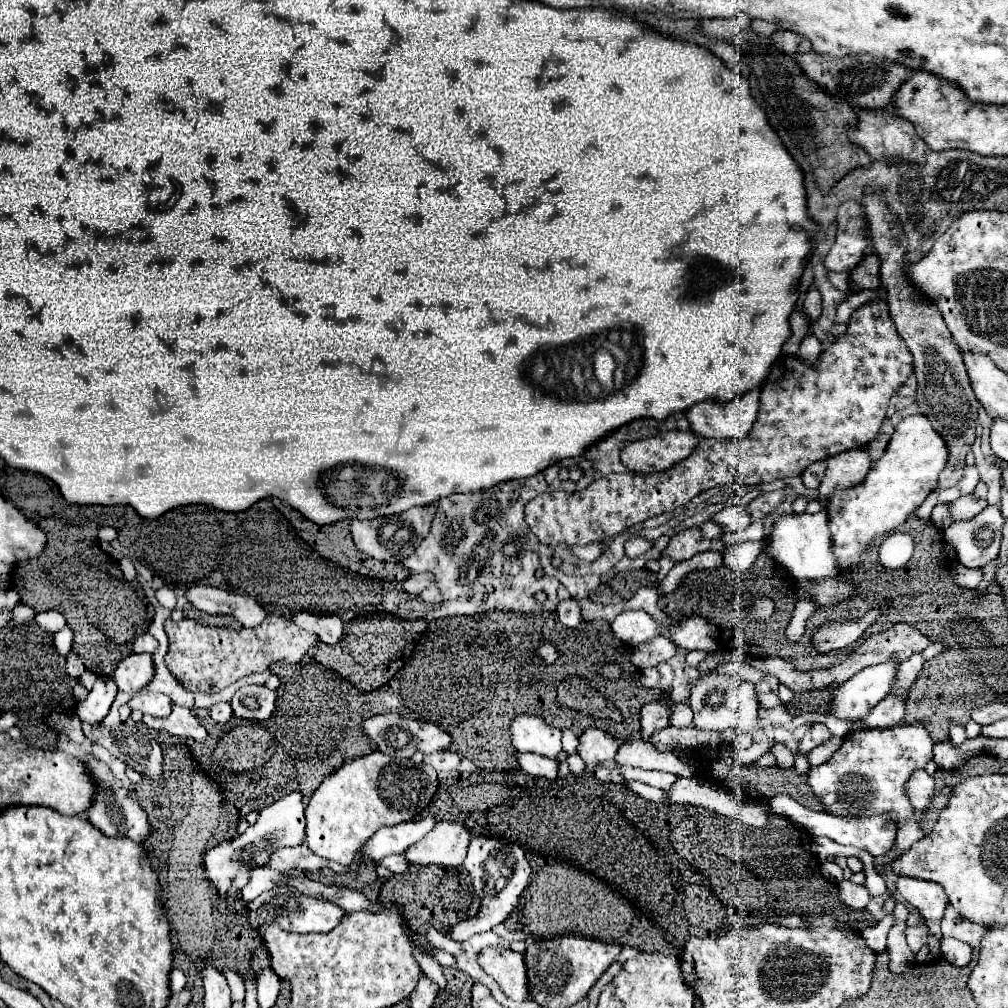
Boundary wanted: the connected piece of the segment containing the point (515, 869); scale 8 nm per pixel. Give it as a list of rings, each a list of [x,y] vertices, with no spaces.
[[[488,836],[472,838],[472,842],[468,846],[468,856],[464,860],[464,868],[470,872],[472,884],[474,884],[478,896],[482,898],[482,908],[474,918],[458,922],[456,926],[448,928],[448,936],[458,942],[464,942],[478,932],[492,930],[496,924],[504,922],[506,916],[516,908],[518,898],[520,898],[522,890],[526,888],[530,872],[532,872],[528,860],[524,856],[524,850],[520,846],[502,842],[498,838],[488,838]]]

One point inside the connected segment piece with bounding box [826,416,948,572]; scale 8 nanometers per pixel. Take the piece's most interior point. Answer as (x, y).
(899, 482)

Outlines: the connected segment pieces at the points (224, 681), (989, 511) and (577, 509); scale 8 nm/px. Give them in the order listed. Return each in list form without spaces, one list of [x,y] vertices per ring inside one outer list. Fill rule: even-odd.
[[[270,614],[258,628],[230,630],[218,626],[204,626],[196,620],[184,618],[180,622],[166,620],[164,630],[170,642],[166,666],[192,692],[224,690],[226,686],[248,674],[264,672],[270,664],[278,660],[296,664],[312,646],[318,644],[318,638],[314,638],[314,634],[300,630],[288,618],[274,614]]]
[[[988,504],[978,516],[954,522],[946,532],[946,542],[952,542],[958,562],[966,568],[980,568],[998,558],[1002,542],[1004,516],[998,506]]]
[[[886,296],[872,300],[860,306],[848,326],[846,332],[830,344],[828,350],[820,352],[816,364],[806,364],[798,356],[780,356],[778,362],[772,366],[772,374],[768,374],[766,382],[762,384],[760,392],[760,410],[758,418],[744,440],[714,440],[702,438],[694,452],[678,462],[676,466],[652,472],[652,474],[610,474],[608,478],[600,478],[592,482],[588,488],[578,492],[544,492],[532,498],[526,504],[526,524],[530,530],[540,538],[542,544],[548,546],[586,546],[592,542],[604,542],[614,534],[620,534],[624,528],[654,518],[662,512],[670,512],[706,488],[714,488],[720,484],[758,484],[758,482],[772,482],[776,478],[786,476],[800,476],[810,464],[816,460],[826,460],[842,450],[852,450],[854,446],[866,446],[878,434],[882,420],[888,410],[888,402],[892,392],[907,380],[913,372],[912,355],[904,341],[898,338],[894,330],[894,322],[888,314]]]

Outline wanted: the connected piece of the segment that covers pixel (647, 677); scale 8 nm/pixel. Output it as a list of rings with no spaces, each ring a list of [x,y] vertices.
[[[646,668],[642,674],[642,684],[646,688],[656,688],[660,682],[660,672],[656,668]]]

